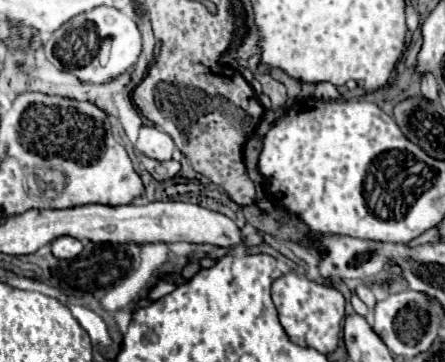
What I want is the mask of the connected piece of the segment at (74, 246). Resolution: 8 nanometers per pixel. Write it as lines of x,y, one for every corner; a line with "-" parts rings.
57,238
51,244
51,252
57,258
75,258
81,250
83,250
83,244
79,240
75,240
75,238

